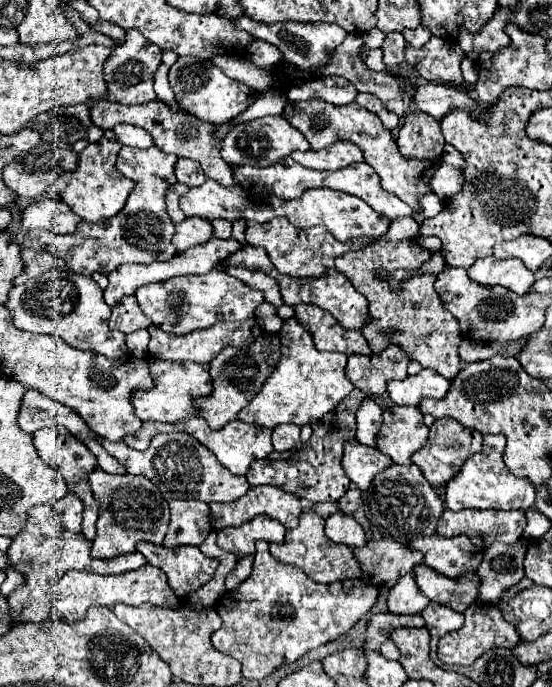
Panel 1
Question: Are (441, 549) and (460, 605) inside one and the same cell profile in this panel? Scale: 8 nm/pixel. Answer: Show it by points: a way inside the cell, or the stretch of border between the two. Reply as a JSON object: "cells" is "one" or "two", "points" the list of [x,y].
{"cells":"two","points":[[436,571],[439,571],[440,573],[443,573],[444,575],[451,577],[452,579],[455,579],[456,577],[462,575],[467,575],[476,572]]}

